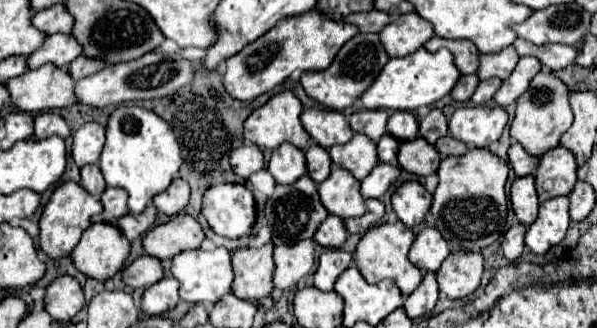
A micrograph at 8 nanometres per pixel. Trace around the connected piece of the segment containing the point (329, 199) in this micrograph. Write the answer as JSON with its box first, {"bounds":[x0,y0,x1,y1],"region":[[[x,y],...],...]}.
{"bounds":[319,167,365,219],"region":[[[333,167],[331,175],[319,185],[323,207],[341,219],[361,217],[365,213],[365,199],[359,193],[359,181],[341,167]]]}

